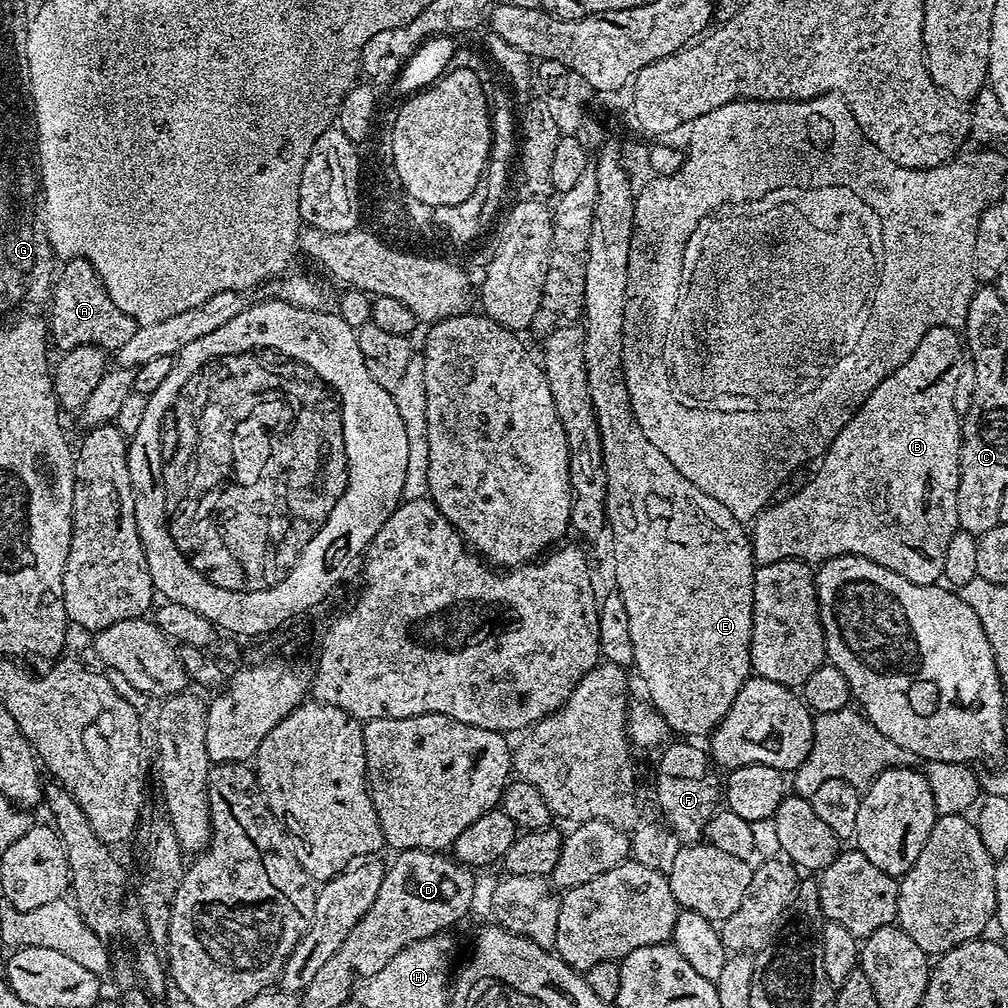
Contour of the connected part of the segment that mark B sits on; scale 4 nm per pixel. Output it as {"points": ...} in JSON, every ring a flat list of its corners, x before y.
{"points":[[938,326,930,329,919,342,918,348,910,354,894,374,882,378,878,386,862,402,862,406,842,426,838,438,828,447,827,452,820,457,815,465,816,473,797,490,793,496,788,496,784,501,773,502,764,511,756,515,750,524,750,541,752,543,752,559,757,565,778,562,779,560,803,560,805,562,823,562,835,556,857,556,866,558,870,562,878,562,878,566,886,566,886,570,894,570,894,574,902,574,915,584,935,584,944,575,944,563,946,562,946,546,950,538,958,530,958,510,956,509,956,495,960,485,960,429,962,417,954,410,954,386,958,386,958,370,966,362,966,348,962,343,962,336,957,329]]}

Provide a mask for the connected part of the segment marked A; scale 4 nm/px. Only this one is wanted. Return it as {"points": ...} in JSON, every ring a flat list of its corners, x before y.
{"points":[[75,256,73,260,66,260,63,271,63,279,56,290,55,309,47,317,46,323,50,329,50,340,60,350,77,348,78,346,94,346,105,350,115,350,122,347,129,338,136,333,137,322,130,318,130,314,122,314,118,306,110,298,108,291,104,289,104,283,94,270,89,260,83,260,81,256]]}

